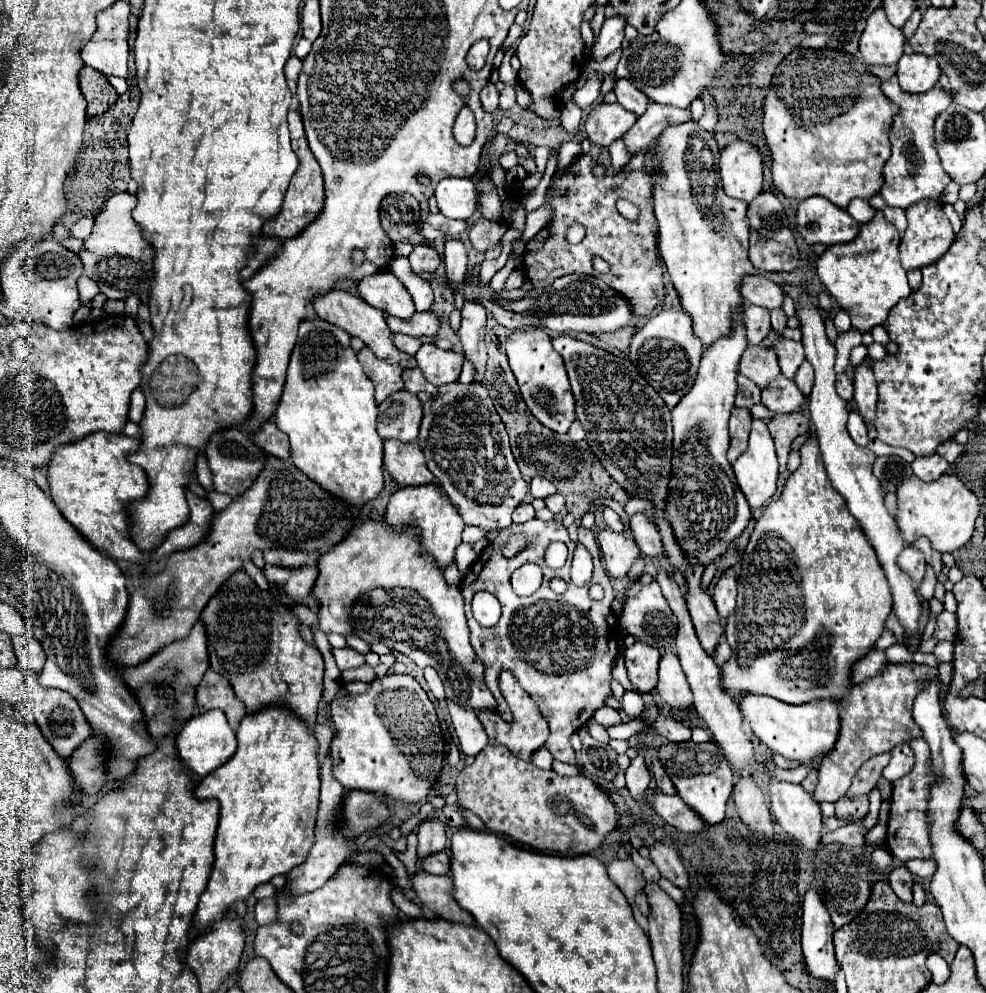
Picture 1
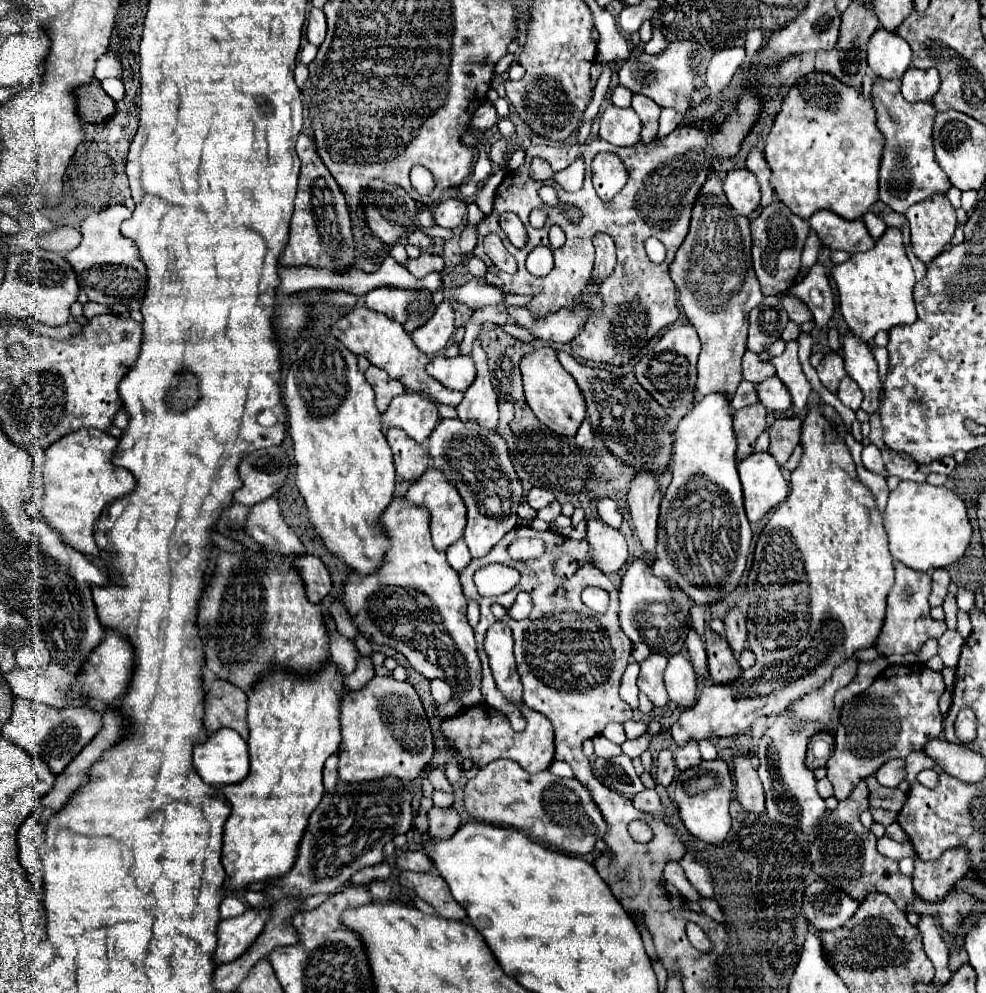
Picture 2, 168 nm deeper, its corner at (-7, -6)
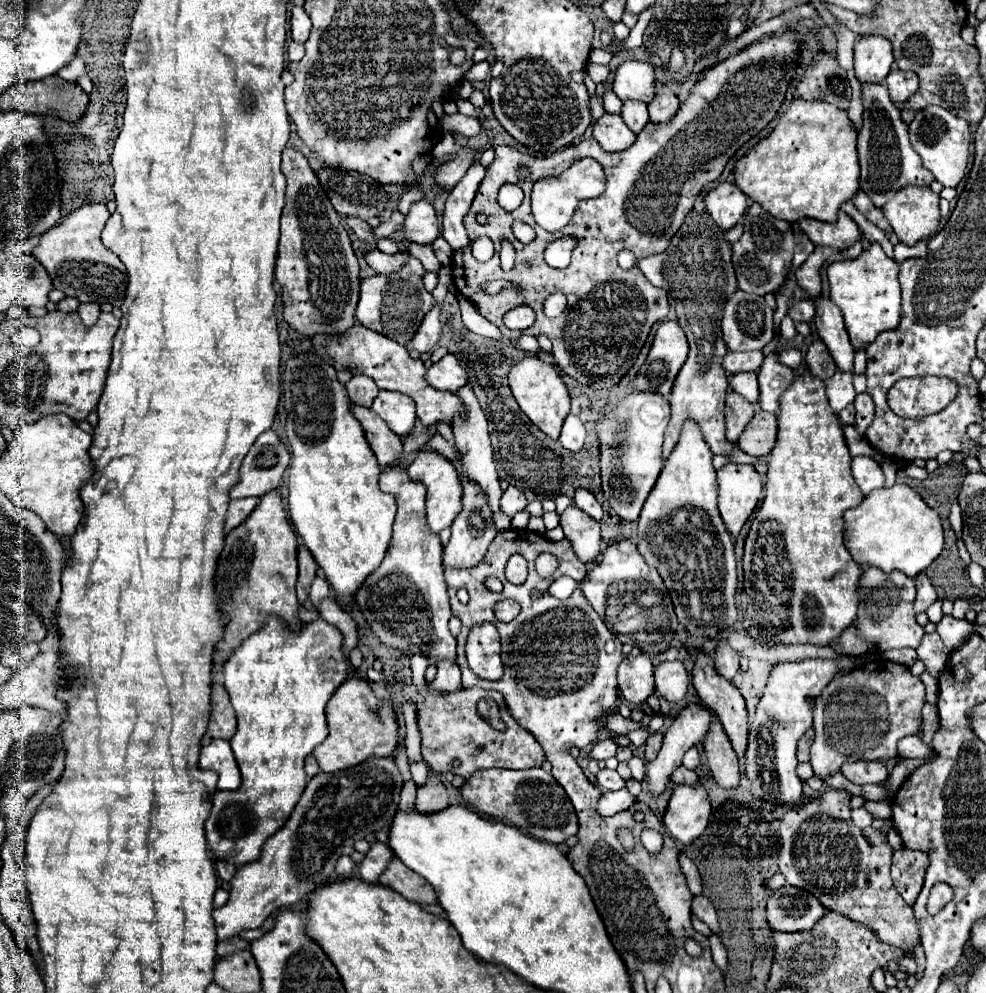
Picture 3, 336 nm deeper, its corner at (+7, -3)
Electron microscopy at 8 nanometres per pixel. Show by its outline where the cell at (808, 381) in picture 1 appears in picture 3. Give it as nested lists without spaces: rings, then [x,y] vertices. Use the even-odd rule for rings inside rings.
[[[816,340],[810,344],[806,352],[806,364],[814,376],[820,378],[830,378],[836,372],[836,364],[822,340]]]

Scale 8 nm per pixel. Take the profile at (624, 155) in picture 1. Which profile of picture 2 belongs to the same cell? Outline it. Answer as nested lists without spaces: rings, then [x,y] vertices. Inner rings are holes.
[[[632,95],[632,109],[638,113],[642,121],[642,133],[640,141],[650,143],[658,131],[658,117],[660,117],[660,107],[652,101],[646,99],[644,95]]]

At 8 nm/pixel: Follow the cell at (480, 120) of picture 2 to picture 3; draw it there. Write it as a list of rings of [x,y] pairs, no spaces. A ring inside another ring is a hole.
[[[460,112],[456,114],[444,114],[440,118],[440,124],[442,124],[442,130],[450,130],[454,134],[460,134],[460,136],[478,136],[480,132],[480,122],[472,116],[464,116]]]

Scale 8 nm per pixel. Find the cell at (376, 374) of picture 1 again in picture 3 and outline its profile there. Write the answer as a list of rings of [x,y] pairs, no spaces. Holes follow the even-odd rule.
[[[352,376],[350,382],[346,384],[346,392],[352,404],[370,408],[378,394],[378,388],[376,384],[372,384],[372,380],[368,380],[368,376]]]

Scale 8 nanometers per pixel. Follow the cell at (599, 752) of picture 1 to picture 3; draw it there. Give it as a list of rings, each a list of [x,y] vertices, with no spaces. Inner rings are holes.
[[[600,770],[600,774],[596,776],[598,786],[606,788],[606,790],[622,790],[626,786],[626,782],[620,778],[620,774],[616,770]]]

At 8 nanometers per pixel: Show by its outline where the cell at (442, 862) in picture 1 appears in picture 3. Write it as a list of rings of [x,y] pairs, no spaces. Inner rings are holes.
[[[372,842],[370,850],[364,854],[364,860],[358,866],[358,876],[366,882],[376,882],[392,856],[392,850],[384,842]]]

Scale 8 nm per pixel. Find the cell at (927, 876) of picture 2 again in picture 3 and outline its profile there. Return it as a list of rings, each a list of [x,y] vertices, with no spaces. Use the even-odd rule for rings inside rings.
[[[900,848],[892,856],[892,880],[908,906],[912,906],[916,902],[916,896],[920,894],[926,868],[928,856],[924,852]]]

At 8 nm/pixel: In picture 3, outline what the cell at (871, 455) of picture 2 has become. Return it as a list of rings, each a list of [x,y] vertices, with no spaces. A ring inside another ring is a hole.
[[[858,456],[852,460],[852,474],[864,496],[876,488],[884,486],[884,474],[876,460],[868,456]]]

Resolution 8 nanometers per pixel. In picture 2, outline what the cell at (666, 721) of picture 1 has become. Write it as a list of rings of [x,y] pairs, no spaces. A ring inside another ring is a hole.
[[[688,741],[682,747],[676,747],[674,759],[676,759],[678,769],[688,769],[688,767],[698,765],[702,761],[700,751],[698,751],[698,741]]]

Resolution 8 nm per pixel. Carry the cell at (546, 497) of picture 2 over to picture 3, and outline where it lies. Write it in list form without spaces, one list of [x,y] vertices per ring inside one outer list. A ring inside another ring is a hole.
[[[508,486],[508,490],[504,490],[504,494],[500,498],[500,510],[504,514],[508,514],[508,516],[514,516],[516,512],[524,510],[526,504],[528,504],[526,496],[518,488],[514,488],[514,486]]]

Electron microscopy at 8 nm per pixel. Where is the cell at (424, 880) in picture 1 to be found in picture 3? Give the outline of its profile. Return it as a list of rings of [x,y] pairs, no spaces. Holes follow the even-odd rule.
[[[398,858],[390,860],[386,870],[380,874],[378,882],[396,890],[406,900],[412,900],[418,904],[436,904],[434,888],[420,874],[406,868]]]

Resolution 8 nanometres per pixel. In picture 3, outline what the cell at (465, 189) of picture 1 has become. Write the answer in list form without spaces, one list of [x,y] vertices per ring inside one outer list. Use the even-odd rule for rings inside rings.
[[[420,200],[410,206],[404,220],[404,236],[414,244],[432,244],[440,236],[438,218],[430,202]]]

